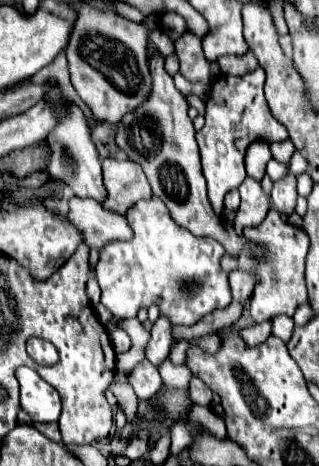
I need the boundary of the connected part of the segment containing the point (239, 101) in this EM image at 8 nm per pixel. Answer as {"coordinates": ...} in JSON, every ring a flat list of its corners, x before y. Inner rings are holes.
{"coordinates":[[261,67,241,77,219,75,211,85,209,99,205,103,205,127,197,133,197,143,201,151,201,163,203,163,203,175,207,179,209,199,219,217,223,217,225,195,231,189,237,189,245,179,243,157,247,147,255,141,275,143,289,139,287,129,283,125,277,125,277,121,273,121,273,115,269,113,263,95,263,85,265,85,265,71]]}

